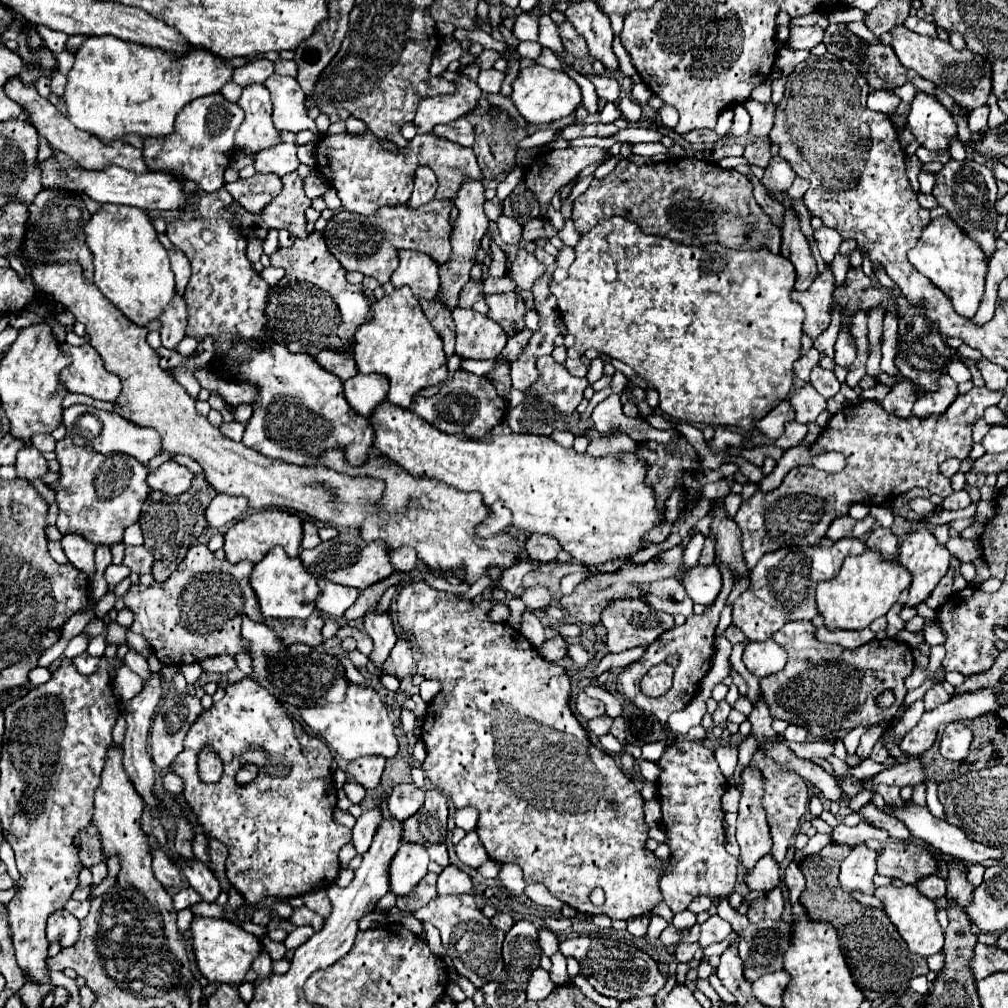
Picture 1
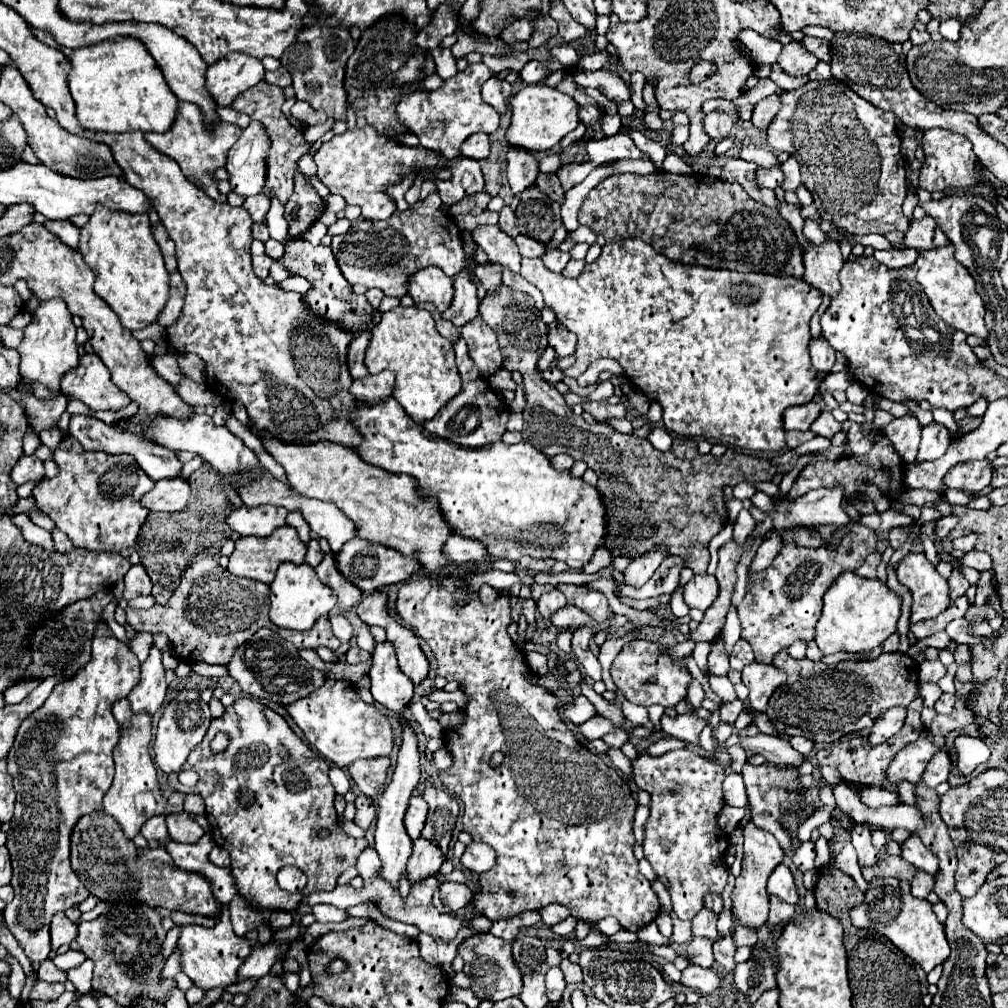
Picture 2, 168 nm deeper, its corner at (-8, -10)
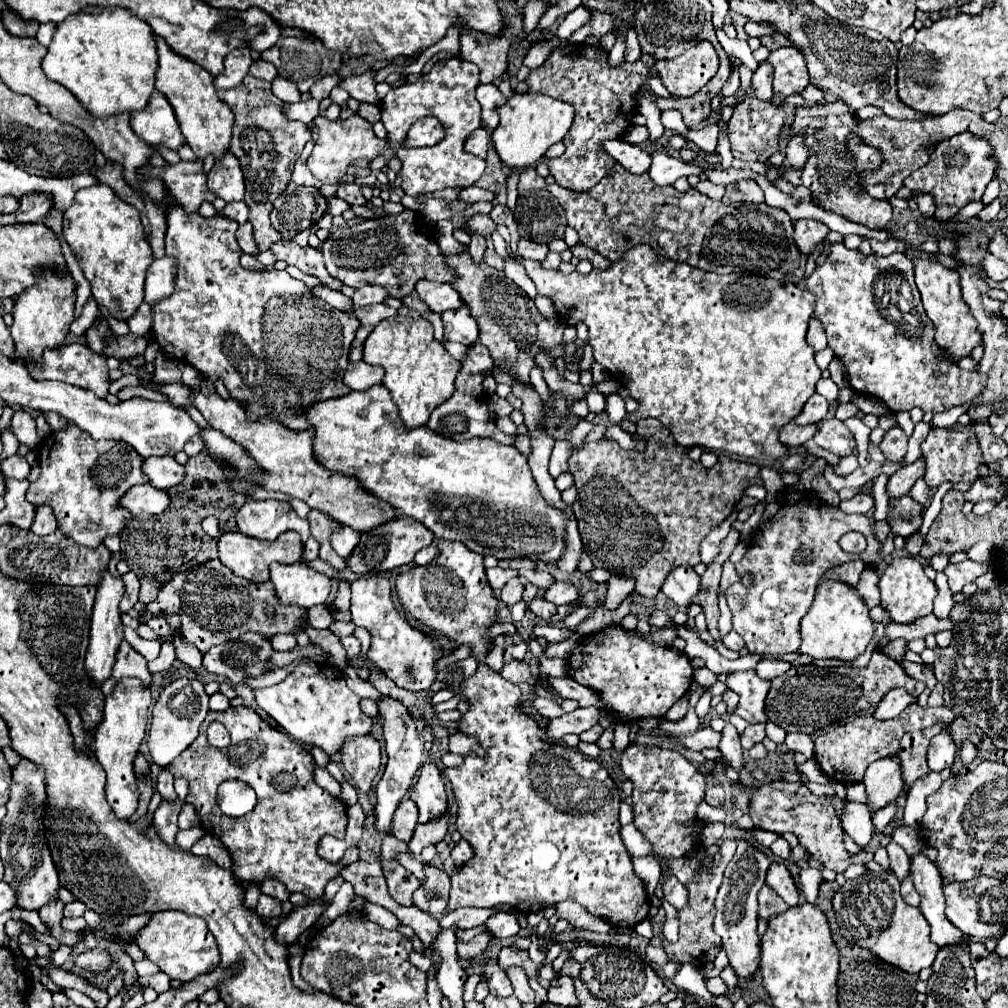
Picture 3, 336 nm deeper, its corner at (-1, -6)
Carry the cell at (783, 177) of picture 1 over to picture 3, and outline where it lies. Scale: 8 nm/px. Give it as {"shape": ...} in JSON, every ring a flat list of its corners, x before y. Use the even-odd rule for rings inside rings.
{"shape":[[795,137,787,143,787,149,785,149,785,161,783,165,779,167,781,171,789,171,789,169,801,169,807,161,807,149,803,145,803,137]]}

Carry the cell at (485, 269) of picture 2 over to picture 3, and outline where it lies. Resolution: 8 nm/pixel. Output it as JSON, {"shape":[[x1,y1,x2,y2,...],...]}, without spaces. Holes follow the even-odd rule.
{"shape":[[471,235,471,243,469,243,469,253,471,253,471,259,477,261,477,263,483,263,483,255,485,255,485,237,481,235]]}

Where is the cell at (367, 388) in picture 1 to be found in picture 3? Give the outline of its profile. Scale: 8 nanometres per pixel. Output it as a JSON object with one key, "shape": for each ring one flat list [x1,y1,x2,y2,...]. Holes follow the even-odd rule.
{"shape":[[359,361,359,363,349,363,349,369,347,369,345,377,343,377,343,383,349,385,351,389,365,391,365,389,369,389,373,385,379,385,383,375,385,375,383,367]]}

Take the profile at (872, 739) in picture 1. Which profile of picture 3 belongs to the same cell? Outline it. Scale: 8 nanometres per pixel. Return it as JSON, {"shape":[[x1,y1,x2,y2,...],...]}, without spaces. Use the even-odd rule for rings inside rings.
{"shape":[[891,689,887,693,887,697,879,703,879,707,875,709,873,717,879,721,887,721,887,719,895,719,907,705,911,705,915,699,905,691,905,689]]}

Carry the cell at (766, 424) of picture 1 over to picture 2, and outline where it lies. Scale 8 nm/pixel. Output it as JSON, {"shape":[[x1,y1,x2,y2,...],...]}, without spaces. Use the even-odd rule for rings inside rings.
{"shape":[[814,401,798,405,798,407,788,407,784,413,784,427,786,429,798,429,798,431,808,431,810,425,818,419,822,413,822,407]]}

